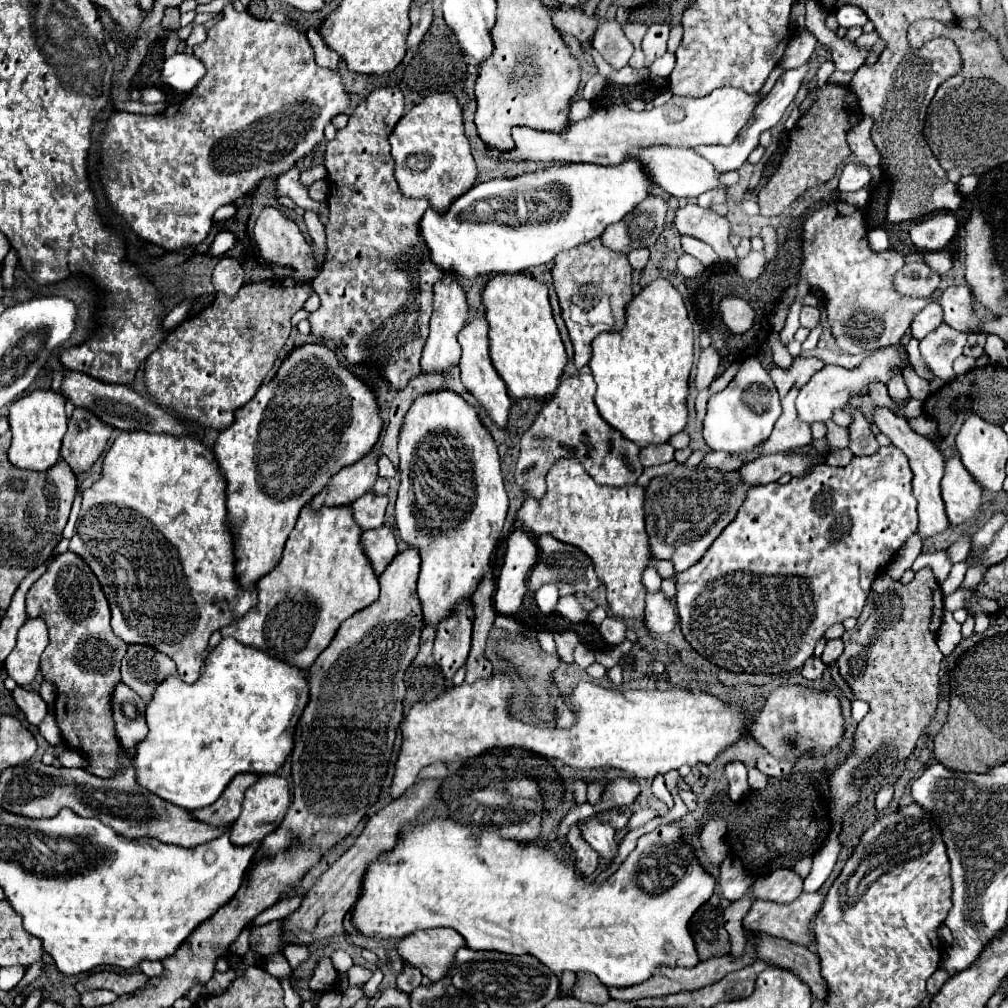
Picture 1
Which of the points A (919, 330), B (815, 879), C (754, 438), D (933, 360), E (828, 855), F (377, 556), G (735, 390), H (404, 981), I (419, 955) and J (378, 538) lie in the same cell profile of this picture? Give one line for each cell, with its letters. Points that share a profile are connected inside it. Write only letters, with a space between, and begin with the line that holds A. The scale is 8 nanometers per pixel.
A
B E
C G
D
F J
H
I

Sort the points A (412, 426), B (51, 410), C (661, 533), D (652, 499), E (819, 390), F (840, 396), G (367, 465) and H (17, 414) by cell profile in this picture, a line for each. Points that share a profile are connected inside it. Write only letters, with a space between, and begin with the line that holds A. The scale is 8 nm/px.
A
B H
C D
E F
G

